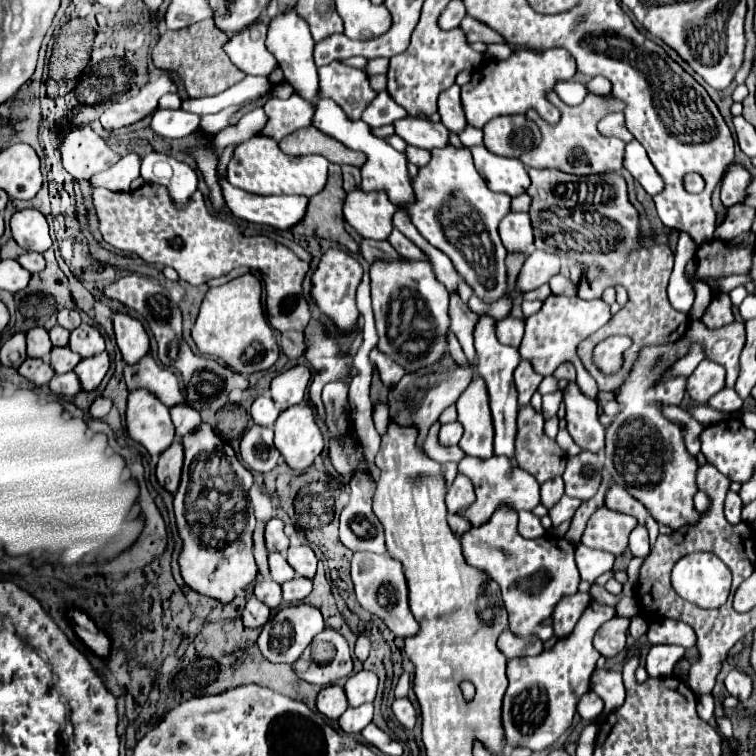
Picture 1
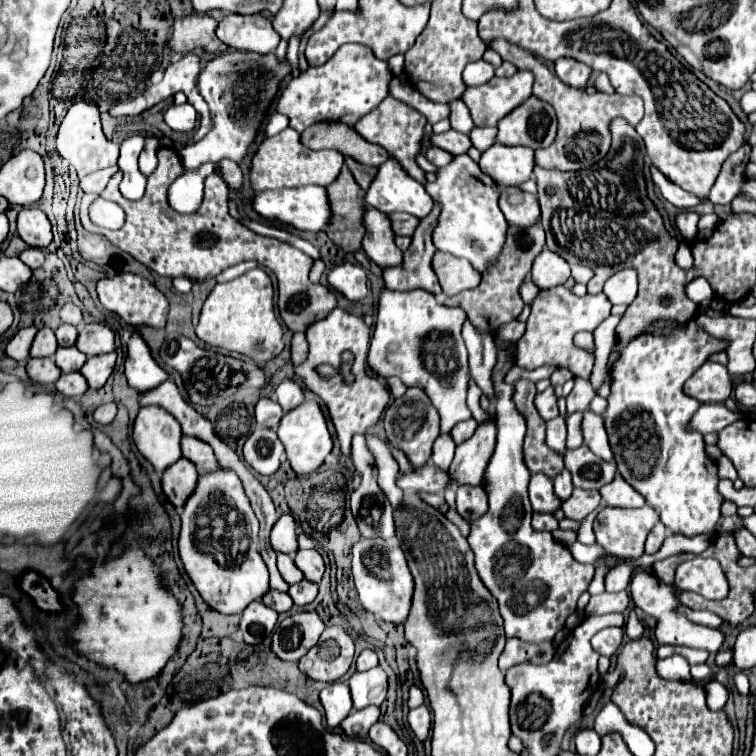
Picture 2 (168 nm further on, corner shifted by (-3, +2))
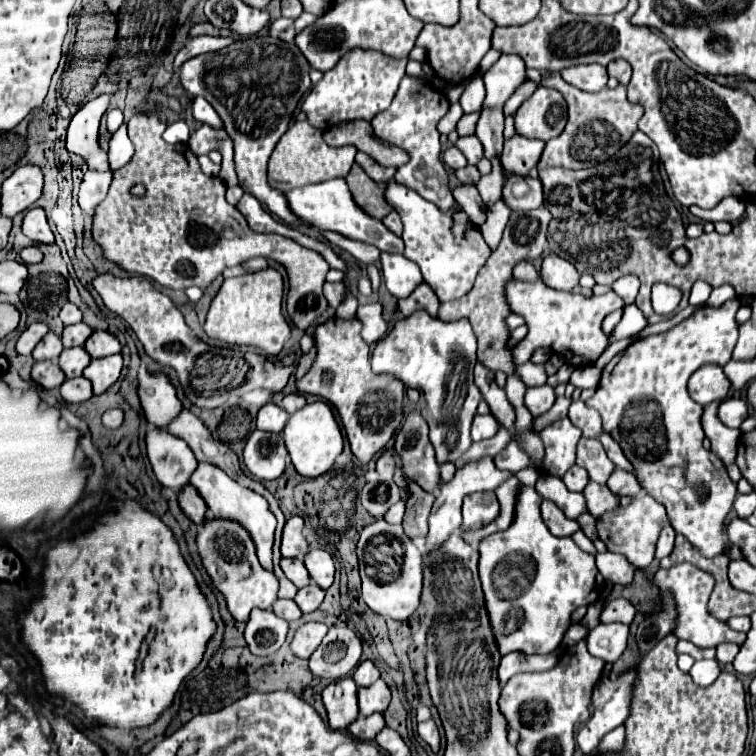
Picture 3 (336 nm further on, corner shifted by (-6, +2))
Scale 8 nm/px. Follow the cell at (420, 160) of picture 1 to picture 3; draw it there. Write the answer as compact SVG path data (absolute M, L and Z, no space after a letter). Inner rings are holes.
M447 147L443 151L443 163L449 167L449 169L461 169L467 165L467 159L463 157L463 153L457 149L457 147Z

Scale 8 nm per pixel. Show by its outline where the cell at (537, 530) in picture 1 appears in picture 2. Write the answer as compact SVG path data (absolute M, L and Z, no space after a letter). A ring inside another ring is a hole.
M534 513L532 527L536 527L538 531L554 531L558 529L558 519L552 513Z

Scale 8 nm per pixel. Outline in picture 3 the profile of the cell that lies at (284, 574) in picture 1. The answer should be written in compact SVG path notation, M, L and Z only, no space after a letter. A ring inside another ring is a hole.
M283 557L283 559L281 559L281 569L283 569L285 577L287 577L297 589L305 587L305 585L311 581L311 577L309 577L309 573L307 573L307 569L305 569L305 565L303 565L301 559L287 559L287 557Z

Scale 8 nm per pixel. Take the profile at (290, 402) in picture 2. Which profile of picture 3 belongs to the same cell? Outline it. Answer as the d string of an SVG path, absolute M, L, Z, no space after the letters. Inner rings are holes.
M291 393L291 395L285 395L281 403L283 403L283 409L287 413L295 413L297 409L301 409L305 405L305 397L299 393Z

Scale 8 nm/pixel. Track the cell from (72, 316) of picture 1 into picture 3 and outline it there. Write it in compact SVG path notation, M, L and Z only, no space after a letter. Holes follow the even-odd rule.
M67 303L67 305L61 309L59 317L61 317L61 321L63 321L65 325L79 323L79 321L81 321L81 311L79 311L79 309L77 309L73 303Z

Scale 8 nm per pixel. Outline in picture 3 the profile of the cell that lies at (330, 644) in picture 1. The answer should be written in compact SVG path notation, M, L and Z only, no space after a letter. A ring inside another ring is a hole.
M331 627L321 645L309 657L309 669L317 677L341 679L345 677L361 657L361 639L355 631L343 627Z

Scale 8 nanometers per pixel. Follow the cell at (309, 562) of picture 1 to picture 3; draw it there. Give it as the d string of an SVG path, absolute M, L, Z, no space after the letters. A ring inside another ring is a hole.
M321 549L309 551L305 555L305 567L307 567L311 579L321 589L329 589L331 587L333 575L335 575L335 565L333 565L333 559L331 559L331 555L327 551L321 551Z

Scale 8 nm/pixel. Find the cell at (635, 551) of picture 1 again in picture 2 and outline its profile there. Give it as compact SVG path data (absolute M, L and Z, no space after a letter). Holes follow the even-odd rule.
M658 523L658 525L650 531L650 535L648 535L648 539L646 539L646 553L648 553L648 555L658 553L660 547L662 547L662 543L664 543L664 539L666 539L666 527L664 527L662 523Z

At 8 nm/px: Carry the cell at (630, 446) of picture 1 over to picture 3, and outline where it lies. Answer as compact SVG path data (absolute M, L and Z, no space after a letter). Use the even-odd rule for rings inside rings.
M739 299L725 301L717 309L705 307L701 311L695 311L689 319L681 321L679 325L675 325L665 333L637 339L605 365L599 387L595 395L587 401L587 405L599 411L603 419L603 431L607 431L621 445L625 457L631 461L635 469L641 487L667 509L671 527L677 533L685 535L695 547L699 547L705 557L715 557L719 553L725 553L729 545L729 541L723 541L721 525L725 515L733 507L737 487L729 479L723 461L715 453L703 449L703 439L705 439L705 431L701 425L703 407L691 401L687 393L687 379L701 365L707 363L725 365L731 359L737 341L735 313L739 307L741 307Z

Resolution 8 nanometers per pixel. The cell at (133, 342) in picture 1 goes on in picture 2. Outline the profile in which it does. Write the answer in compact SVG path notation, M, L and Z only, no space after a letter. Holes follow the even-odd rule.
M132 333L128 343L128 357L126 357L126 377L128 385L138 391L138 395L144 395L152 391L156 385L162 385L170 379L168 371L158 367L158 363L152 359L150 349L142 341L140 333Z

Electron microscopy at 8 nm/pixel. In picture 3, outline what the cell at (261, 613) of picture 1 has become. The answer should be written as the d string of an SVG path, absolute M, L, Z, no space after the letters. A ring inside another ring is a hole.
M253 609L245 627L245 641L255 655L271 655L283 643L289 623L277 617L271 609Z

